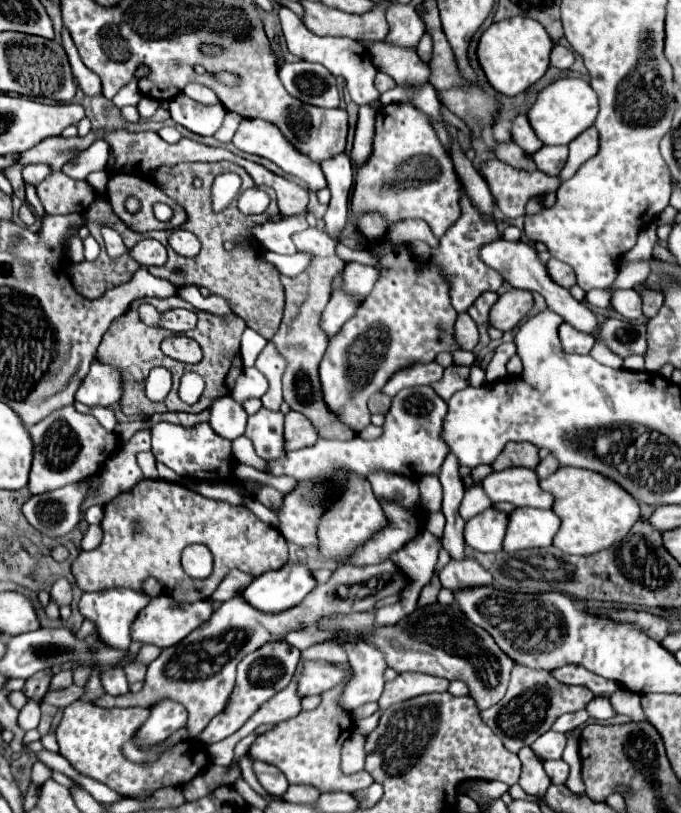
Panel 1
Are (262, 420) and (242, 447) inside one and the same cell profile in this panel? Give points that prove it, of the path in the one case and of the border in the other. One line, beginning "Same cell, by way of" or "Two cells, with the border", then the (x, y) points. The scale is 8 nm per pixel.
Two cells, with the border (244, 435), (247, 436), (247, 438), (250, 438), (250, 440), (252, 441), (256, 454), (260, 456), (260, 458), (267, 460), (269, 463)

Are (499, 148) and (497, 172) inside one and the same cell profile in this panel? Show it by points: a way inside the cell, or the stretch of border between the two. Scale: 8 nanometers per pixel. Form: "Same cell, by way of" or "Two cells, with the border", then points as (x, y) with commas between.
Two cells, with the border (496, 159), (504, 164), (508, 164), (508, 166), (512, 166), (512, 168), (526, 172), (532, 173), (537, 169)

